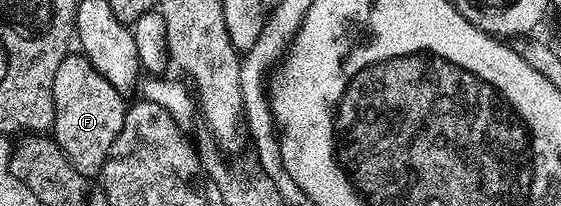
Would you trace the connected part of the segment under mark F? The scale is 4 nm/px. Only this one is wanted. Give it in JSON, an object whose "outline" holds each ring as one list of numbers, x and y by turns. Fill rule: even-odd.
{"outline":[[71,52,56,68,56,80,52,84,54,93,54,125,52,138,66,154,74,168,83,176,97,179,104,168,104,160,108,160,108,152,112,152,112,144,116,144,116,136,120,136,120,128,124,128,124,116,128,102,124,95,92,64,81,52]]}

